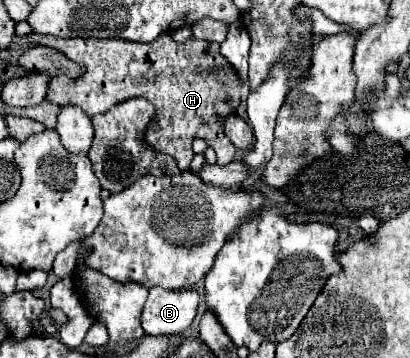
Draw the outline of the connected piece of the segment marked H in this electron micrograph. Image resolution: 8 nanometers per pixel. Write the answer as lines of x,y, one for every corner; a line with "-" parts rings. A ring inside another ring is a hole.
32,34
28,40
54,48
72,62
86,66
86,74
76,80
52,78
46,100
60,106
74,104
88,116
96,116
122,102
122,98
142,96
150,100
158,112
158,122
146,132
148,144
170,154
180,170
188,168
192,162
194,138
204,138
206,144
214,148
220,166
234,160
236,148
222,132
222,120
236,112
240,104
240,84
234,68
222,58
218,44
196,38
178,44
170,34
162,34
150,44
98,38
56,38
44,34

